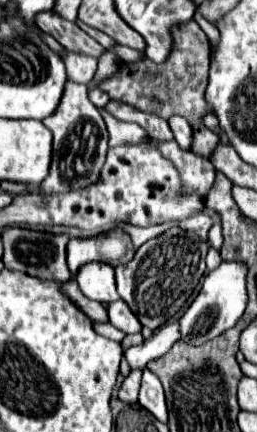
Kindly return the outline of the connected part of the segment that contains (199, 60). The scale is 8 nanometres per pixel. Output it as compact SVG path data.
M189 20L187 24L175 28L173 40L175 40L173 52L163 66L157 66L157 64L149 62L147 58L141 62L135 62L135 64L123 62L119 66L119 72L111 80L101 84L101 88L107 94L111 94L113 100L129 102L129 104L137 106L139 110L159 114L161 118L169 118L173 114L187 118L193 126L193 136L195 136L193 152L209 158L213 148L219 142L219 136L215 132L211 132L209 128L205 128L205 124L203 124L203 118L209 112L207 102L205 102L205 88L207 88L207 78L209 78L209 54L211 54L209 40L207 40L205 32L197 26L195 20Z

